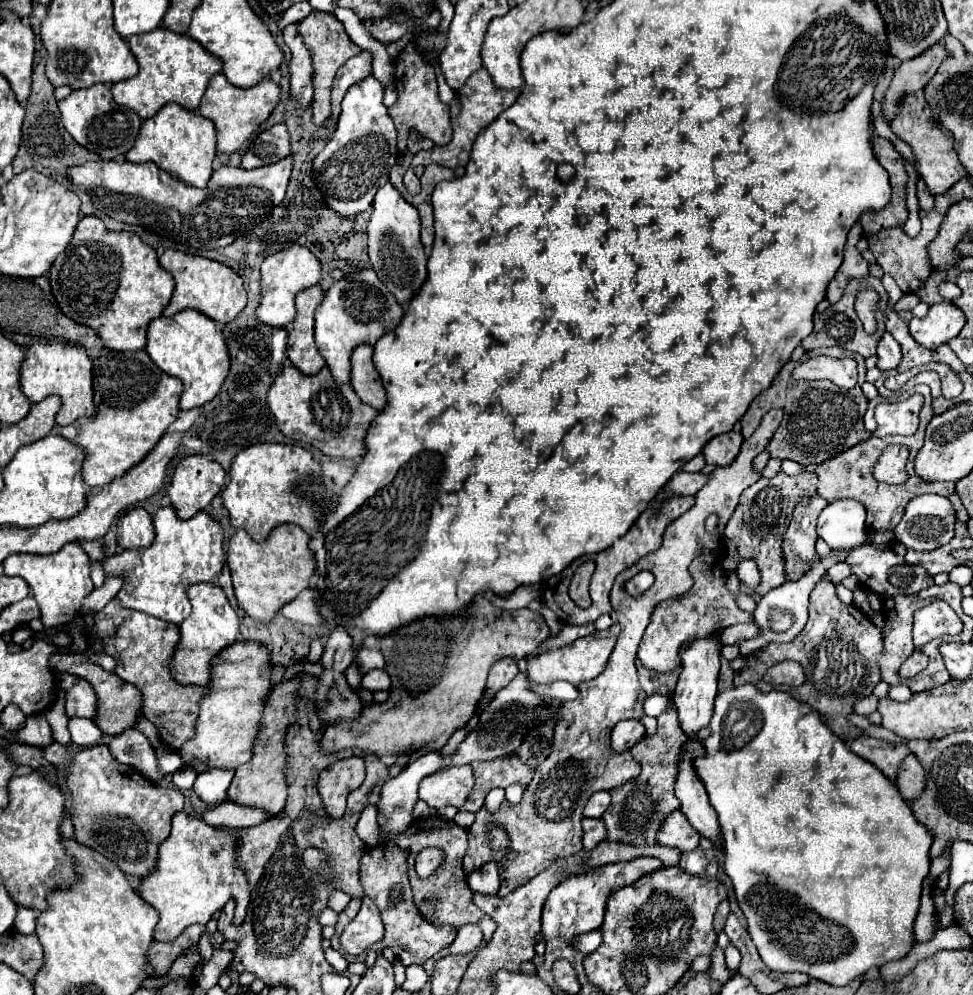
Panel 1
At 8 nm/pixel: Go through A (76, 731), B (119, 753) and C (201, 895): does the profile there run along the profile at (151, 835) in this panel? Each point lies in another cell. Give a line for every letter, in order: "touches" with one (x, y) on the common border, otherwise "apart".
A: touches (90, 746)
B: touches (131, 766)
C: touches (161, 843)

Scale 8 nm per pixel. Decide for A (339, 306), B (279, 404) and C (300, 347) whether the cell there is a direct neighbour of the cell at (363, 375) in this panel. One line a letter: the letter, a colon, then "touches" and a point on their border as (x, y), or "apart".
A: touches (351, 357)
B: touches (362, 400)
C: apart

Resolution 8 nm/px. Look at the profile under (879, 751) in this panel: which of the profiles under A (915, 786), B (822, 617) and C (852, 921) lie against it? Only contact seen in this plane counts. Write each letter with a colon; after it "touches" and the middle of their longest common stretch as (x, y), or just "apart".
A: touches (900, 766)
B: touches (856, 738)
C: touches (870, 762)

